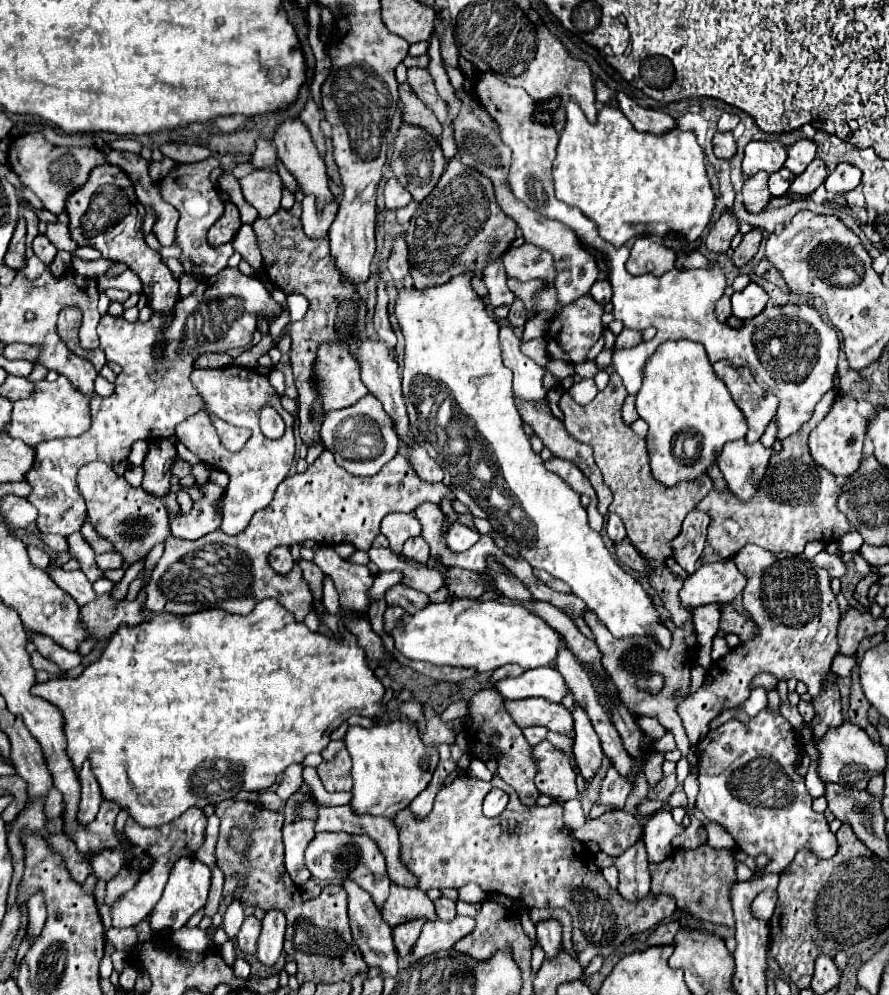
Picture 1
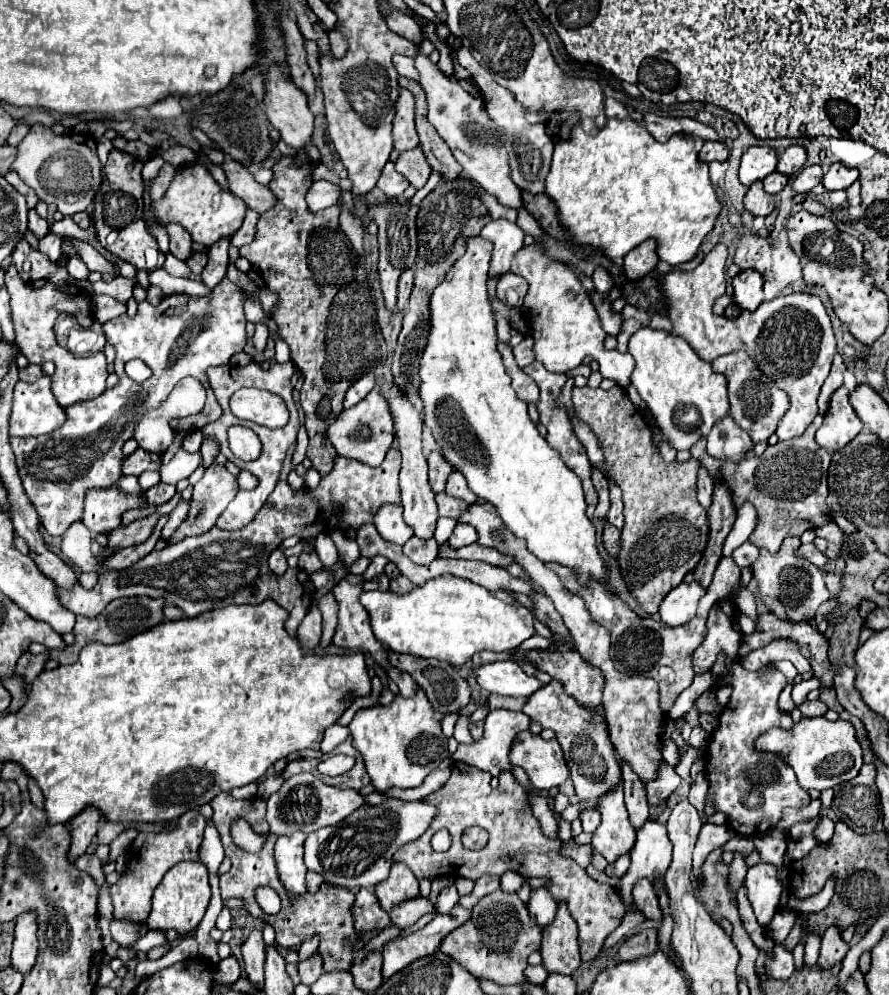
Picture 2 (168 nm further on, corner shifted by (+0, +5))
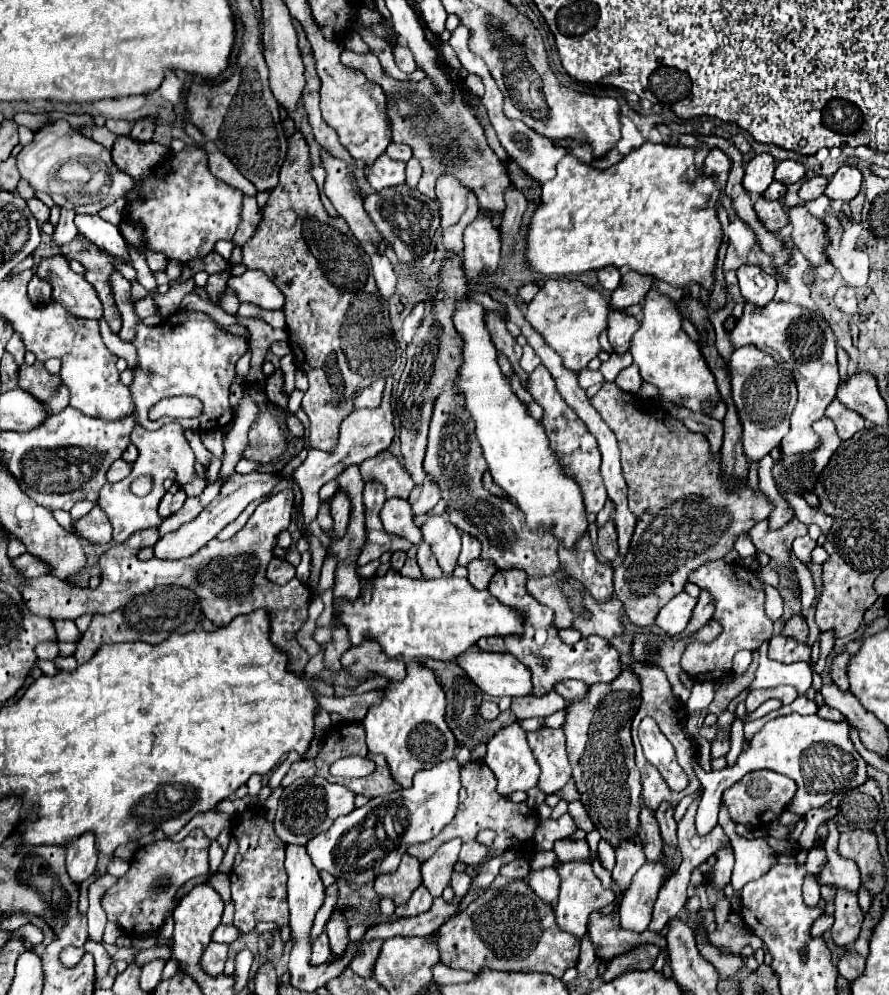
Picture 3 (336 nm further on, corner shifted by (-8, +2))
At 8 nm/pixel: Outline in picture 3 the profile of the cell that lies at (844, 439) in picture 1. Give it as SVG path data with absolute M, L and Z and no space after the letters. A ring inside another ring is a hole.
M831 401L831 405L827 407L825 415L835 423L837 427L837 433L839 433L839 439L841 441L847 441L849 437L853 437L857 431L861 431L865 427L865 421L859 413L847 409L841 401Z

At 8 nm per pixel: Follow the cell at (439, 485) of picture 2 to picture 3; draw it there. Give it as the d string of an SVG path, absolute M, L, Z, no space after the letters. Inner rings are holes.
M427 477L421 485L417 485L409 495L409 503L415 515L423 515L431 511L439 499L441 499L441 487L431 477Z

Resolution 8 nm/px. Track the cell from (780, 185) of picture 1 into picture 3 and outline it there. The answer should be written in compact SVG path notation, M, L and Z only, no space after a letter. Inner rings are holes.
M773 181L773 183L767 187L767 191L763 193L763 197L765 197L765 199L783 199L785 193L787 193L787 185L783 185L783 183L779 183L779 181Z

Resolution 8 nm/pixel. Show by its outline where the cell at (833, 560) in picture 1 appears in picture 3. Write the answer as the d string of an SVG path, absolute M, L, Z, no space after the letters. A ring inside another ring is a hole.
M799 537L793 541L793 553L797 555L797 559L803 563L803 565L809 565L811 563L811 551L817 547L815 541L811 541L811 537Z

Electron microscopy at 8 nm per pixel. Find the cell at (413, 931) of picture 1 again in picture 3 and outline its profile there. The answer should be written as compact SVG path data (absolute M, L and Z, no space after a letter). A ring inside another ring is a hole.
M421 885L421 887L411 895L411 899L409 899L405 905L399 905L399 907L395 909L395 915L397 915L397 917L417 917L417 915L429 911L431 905L433 905L433 897L431 897L429 891Z

